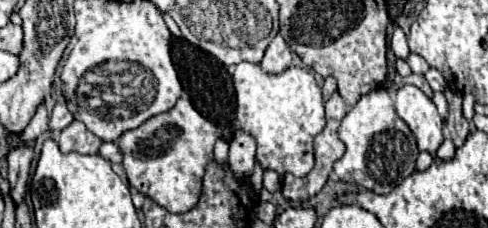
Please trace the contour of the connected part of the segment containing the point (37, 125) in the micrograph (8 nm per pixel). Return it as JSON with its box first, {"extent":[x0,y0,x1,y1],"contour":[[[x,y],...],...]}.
{"extent":[20,104,48,140],"contour":[[[40,104],[34,118],[26,126],[26,130],[20,134],[20,140],[32,140],[46,130],[48,130],[48,112],[46,112],[46,104]]]}

